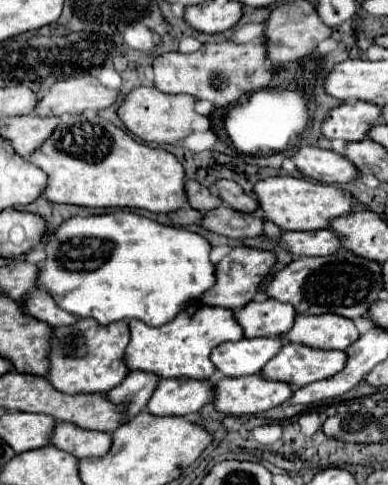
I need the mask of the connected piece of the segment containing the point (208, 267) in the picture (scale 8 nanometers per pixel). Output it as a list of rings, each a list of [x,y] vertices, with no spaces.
[[[115,211],[107,215],[69,217],[45,243],[45,263],[39,267],[37,287],[45,289],[55,303],[77,317],[91,317],[101,325],[121,319],[141,319],[147,325],[163,325],[171,321],[187,305],[195,303],[215,283],[215,267],[209,261],[211,245],[197,233],[159,225],[131,211]]]

